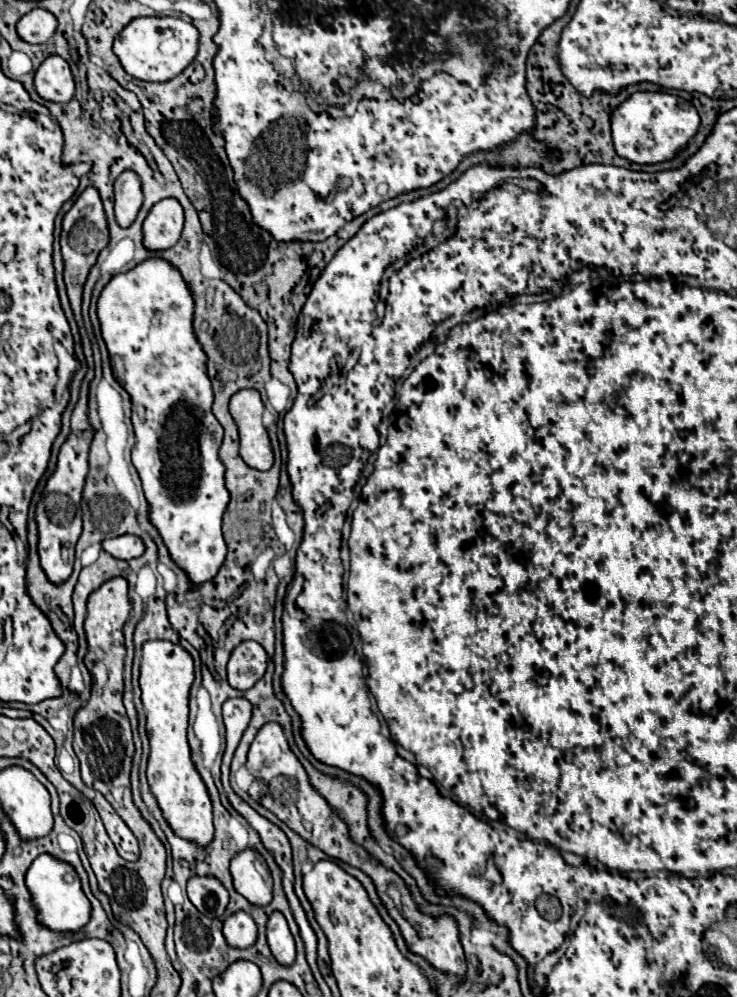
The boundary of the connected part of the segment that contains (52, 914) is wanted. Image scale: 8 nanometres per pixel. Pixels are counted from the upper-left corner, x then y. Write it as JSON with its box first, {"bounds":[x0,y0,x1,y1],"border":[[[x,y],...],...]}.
{"bounds":[24,853,90,933],"border":[[[44,853],[44,855],[36,857],[36,861],[30,865],[24,881],[26,881],[26,889],[32,897],[32,905],[36,909],[36,921],[40,925],[48,927],[50,931],[58,931],[58,933],[68,933],[68,931],[76,933],[88,923],[90,901],[82,893],[80,879],[68,863],[48,857],[48,853]]]}

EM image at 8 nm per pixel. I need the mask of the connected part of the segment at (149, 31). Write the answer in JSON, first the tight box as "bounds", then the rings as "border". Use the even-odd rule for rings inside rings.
{"bounds":[114,17,198,83],"border":[[[138,17],[114,39],[114,53],[128,75],[138,81],[164,83],[180,75],[198,53],[198,29],[178,17]]]}

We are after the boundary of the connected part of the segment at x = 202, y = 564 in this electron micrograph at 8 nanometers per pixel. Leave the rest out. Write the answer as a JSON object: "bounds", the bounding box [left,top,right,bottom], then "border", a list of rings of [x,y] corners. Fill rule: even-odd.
{"bounds":[98,259,230,589],"border":[[[148,259],[126,273],[114,275],[104,287],[98,303],[100,329],[110,353],[110,365],[116,369],[116,379],[128,391],[132,401],[132,425],[136,435],[132,463],[150,507],[148,519],[158,529],[170,559],[188,575],[192,589],[196,589],[214,579],[224,563],[226,543],[222,537],[222,515],[230,495],[224,487],[224,465],[218,459],[224,429],[216,417],[212,417],[210,407],[214,395],[204,369],[206,355],[192,333],[192,293],[188,293],[188,285],[184,285],[184,279],[168,265],[168,261]],[[156,273],[162,273],[162,277],[154,279],[152,275]]]}

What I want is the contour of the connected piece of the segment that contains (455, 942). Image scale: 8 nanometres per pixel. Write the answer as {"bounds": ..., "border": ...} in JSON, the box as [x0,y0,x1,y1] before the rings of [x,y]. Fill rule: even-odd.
{"bounds":[400,895,466,981],"border":[[[406,895],[406,917],[404,921],[400,921],[400,931],[402,931],[402,937],[408,945],[408,949],[420,957],[424,957],[434,969],[446,973],[446,975],[452,975],[460,981],[464,981],[466,977],[466,959],[464,959],[464,951],[462,951],[462,945],[460,945],[460,939],[458,939],[458,927],[456,927],[456,921],[448,915],[440,917],[440,919],[432,919],[432,917],[426,917],[424,913],[420,913],[416,909],[416,903],[410,899],[410,895]]]}

